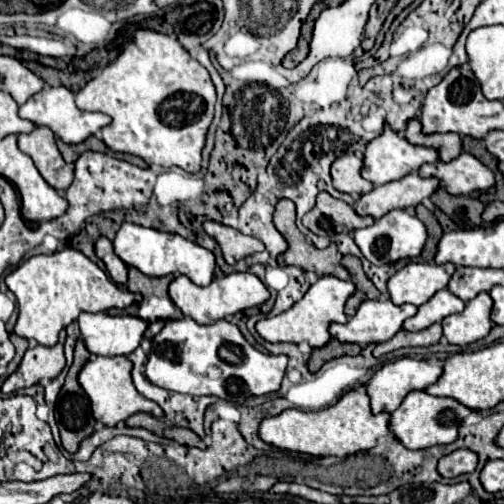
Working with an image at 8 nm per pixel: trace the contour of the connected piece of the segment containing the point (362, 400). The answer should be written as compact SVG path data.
M351 389L343 393L335 405L321 411L285 409L275 417L265 417L259 423L257 433L259 433L259 439L283 451L307 453L315 457L325 457L325 455L347 457L347 455L375 447L379 437L389 435L389 415L387 413L373 415L367 393L363 389Z

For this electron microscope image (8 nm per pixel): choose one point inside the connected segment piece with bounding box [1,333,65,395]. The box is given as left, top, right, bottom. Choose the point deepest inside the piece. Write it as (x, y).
(40, 362)

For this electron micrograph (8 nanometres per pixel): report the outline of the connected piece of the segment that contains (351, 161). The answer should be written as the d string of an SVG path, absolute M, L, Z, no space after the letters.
M353 153L341 155L333 161L331 165L331 177L333 177L333 187L341 193L349 193L353 197L359 197L363 193L369 193L373 185L361 177L361 167L363 161L355 157Z

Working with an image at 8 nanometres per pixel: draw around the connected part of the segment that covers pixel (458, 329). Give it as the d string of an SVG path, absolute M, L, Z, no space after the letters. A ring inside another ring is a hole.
M479 293L475 299L467 301L461 313L443 319L443 337L455 345L467 345L487 337L493 327L489 319L491 303L489 293Z

